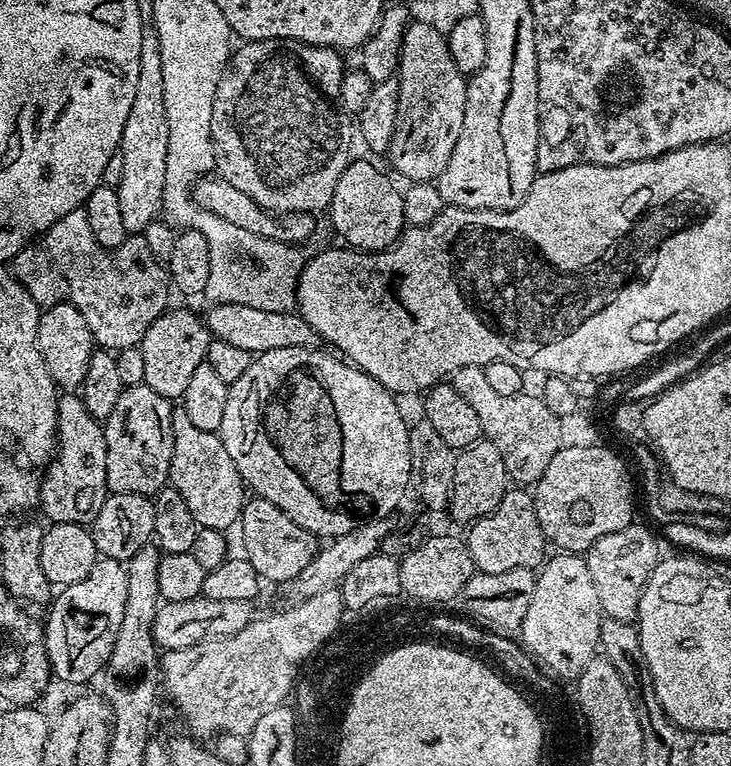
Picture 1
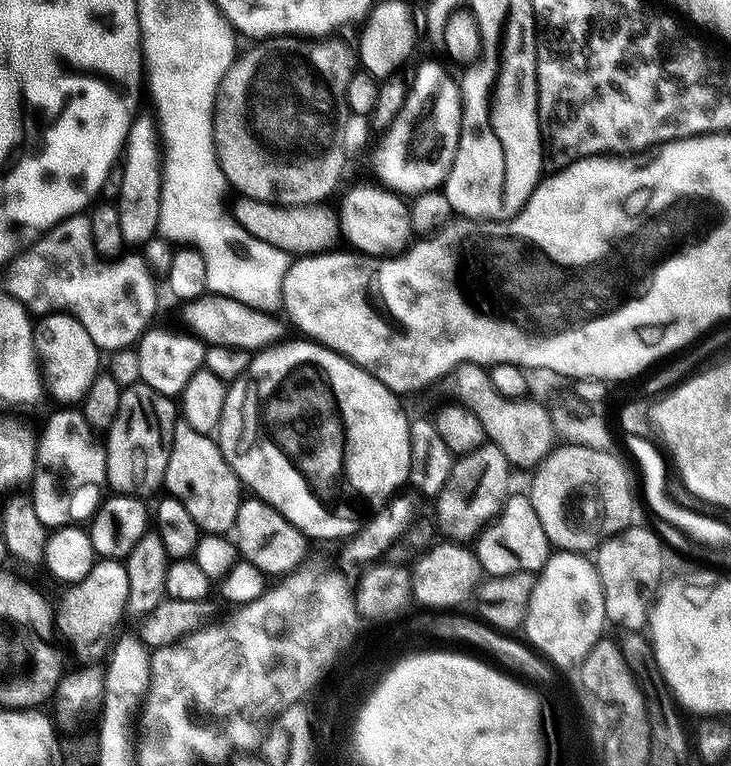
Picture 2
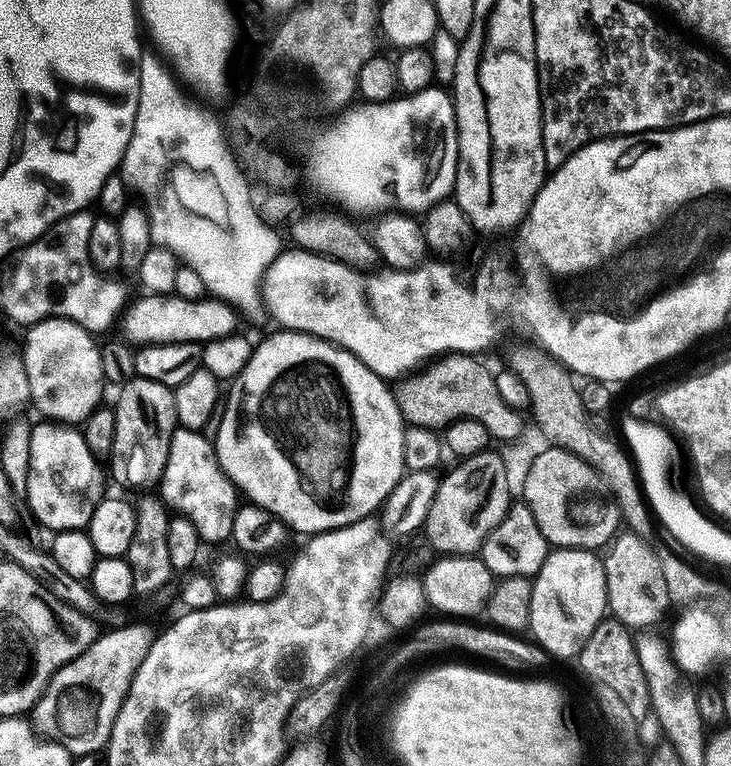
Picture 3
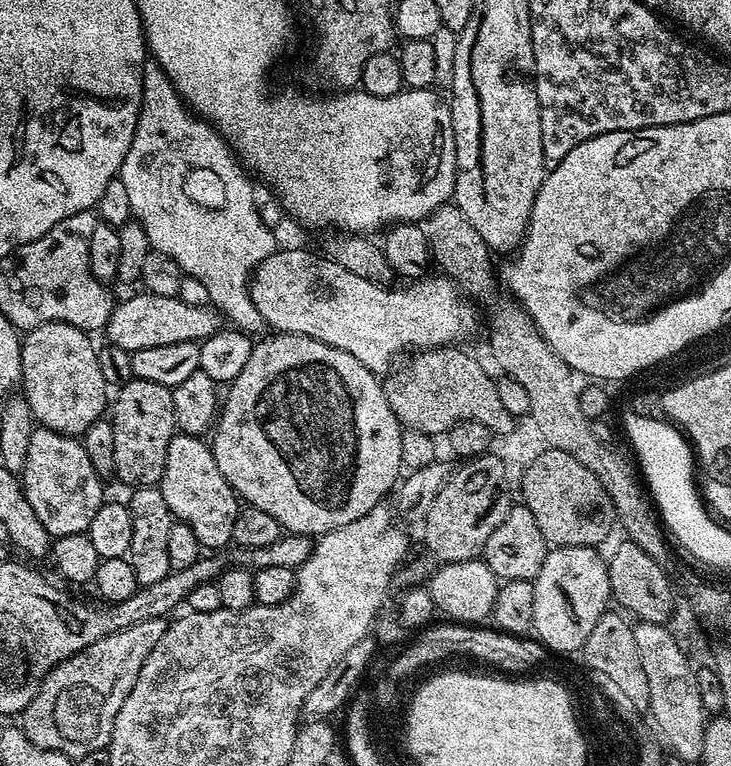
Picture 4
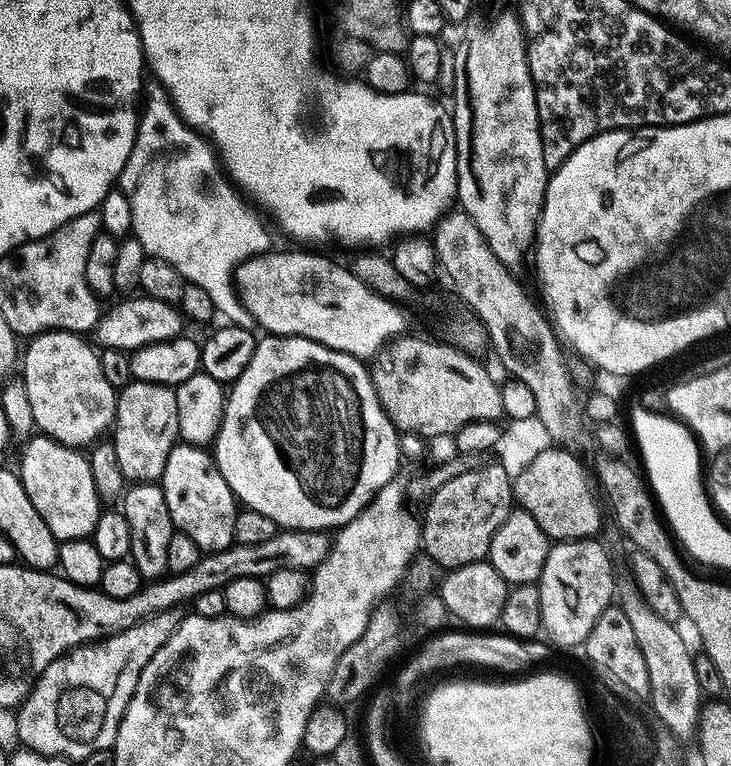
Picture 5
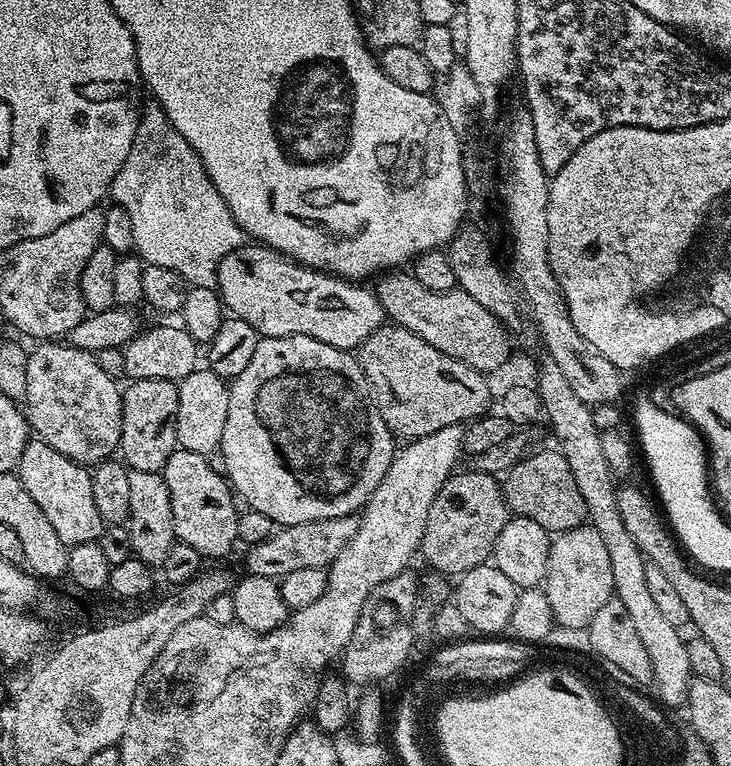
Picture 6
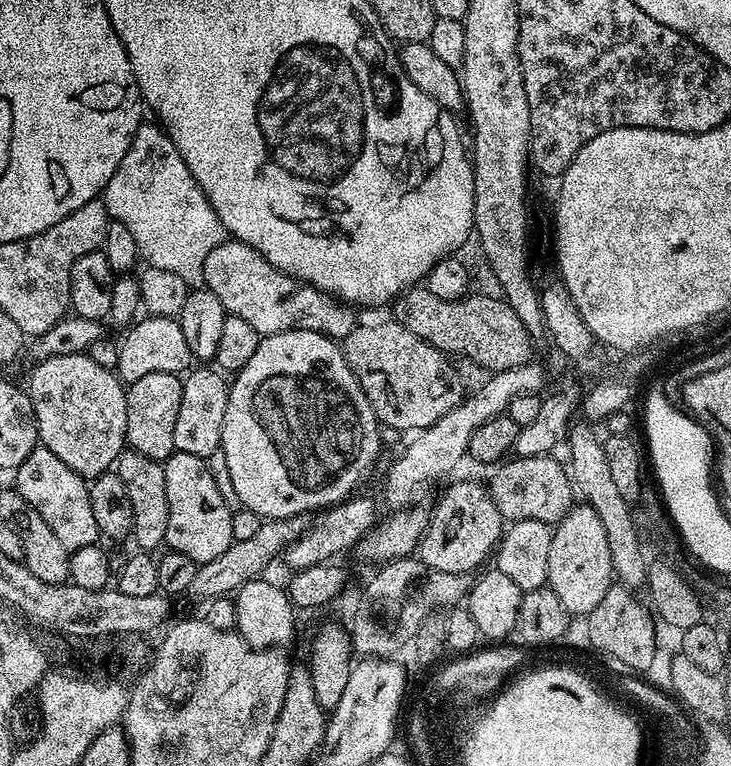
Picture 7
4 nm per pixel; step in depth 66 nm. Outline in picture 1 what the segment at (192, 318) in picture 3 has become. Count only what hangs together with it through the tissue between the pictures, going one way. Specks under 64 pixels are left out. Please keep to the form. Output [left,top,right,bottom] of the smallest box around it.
[206,302,318,354]

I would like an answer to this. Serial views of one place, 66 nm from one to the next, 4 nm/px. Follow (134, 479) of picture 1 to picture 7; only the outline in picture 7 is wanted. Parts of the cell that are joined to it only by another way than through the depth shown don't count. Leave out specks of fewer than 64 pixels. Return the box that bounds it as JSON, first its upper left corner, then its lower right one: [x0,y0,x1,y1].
[126,374,183,462]

